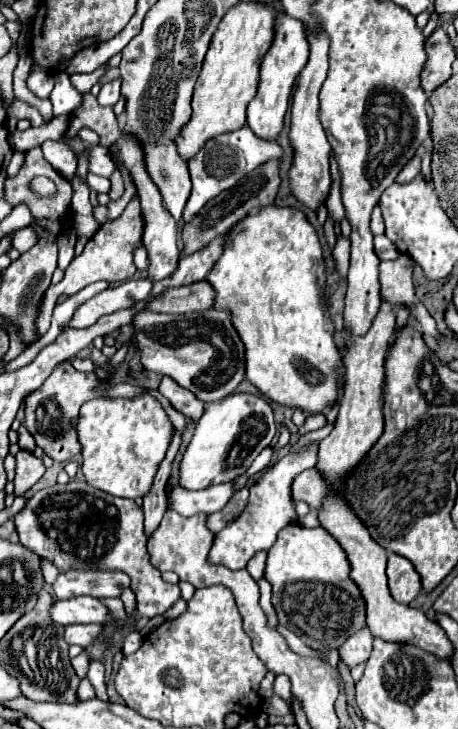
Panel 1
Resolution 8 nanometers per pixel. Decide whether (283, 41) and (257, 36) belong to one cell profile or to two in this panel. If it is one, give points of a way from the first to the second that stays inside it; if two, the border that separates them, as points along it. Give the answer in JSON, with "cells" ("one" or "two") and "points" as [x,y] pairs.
{"cells":"two","points":[[247,115],[248,104],[254,99],[257,92],[262,58],[272,45],[274,20],[276,14],[279,14],[279,11],[282,10]]}

